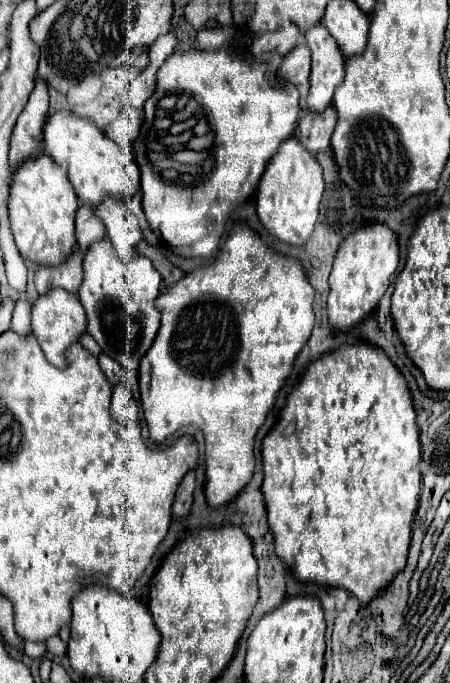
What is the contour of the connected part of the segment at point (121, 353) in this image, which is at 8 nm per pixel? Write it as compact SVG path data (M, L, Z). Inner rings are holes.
M98 240L84 258L84 280L78 298L86 310L88 332L100 348L120 362L128 372L138 372L144 352L152 346L160 328L160 312L154 300L160 294L160 274L146 256L122 262L108 240Z

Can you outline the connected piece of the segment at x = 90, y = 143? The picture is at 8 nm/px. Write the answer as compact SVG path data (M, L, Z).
M56 112L46 120L44 150L56 164L68 168L76 196L88 206L100 204L104 196L128 200L140 186L140 170L132 152L122 150L114 140L104 136L90 120L78 118L72 112Z

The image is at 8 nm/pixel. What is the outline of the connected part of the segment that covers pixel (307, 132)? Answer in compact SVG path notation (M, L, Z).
M332 106L320 114L310 112L310 110L302 110L296 138L312 154L326 152L330 148L330 138L332 138L336 122L338 122L338 114Z

